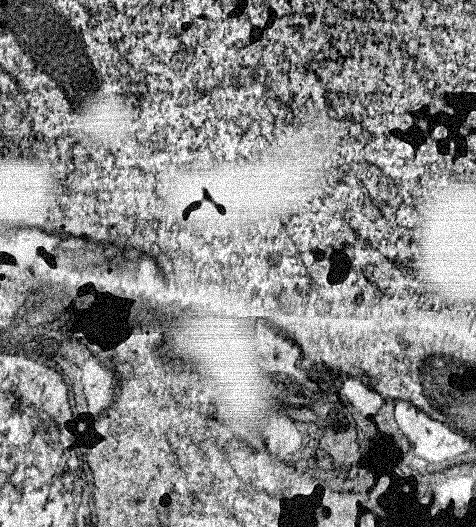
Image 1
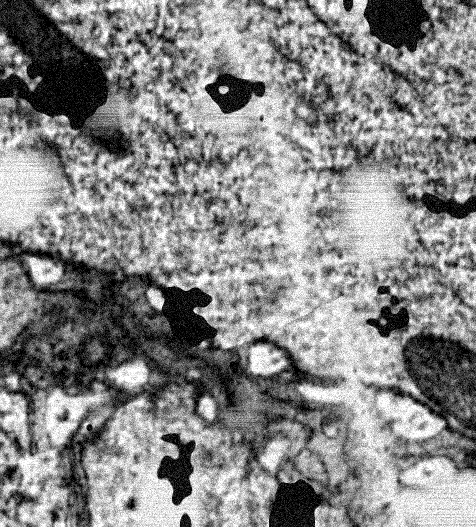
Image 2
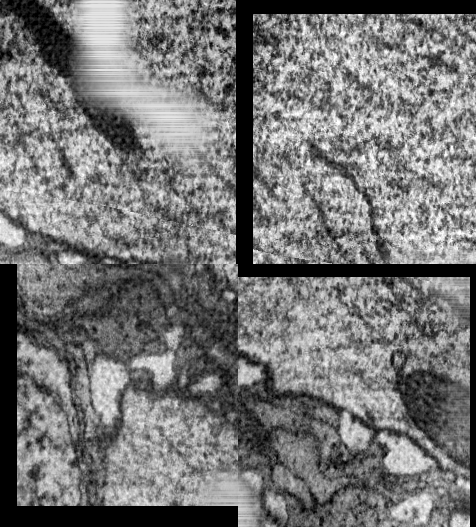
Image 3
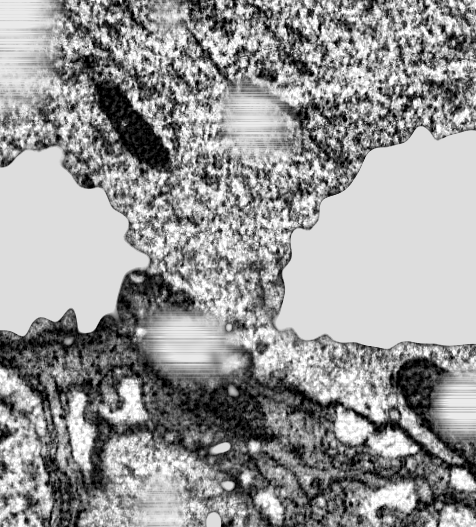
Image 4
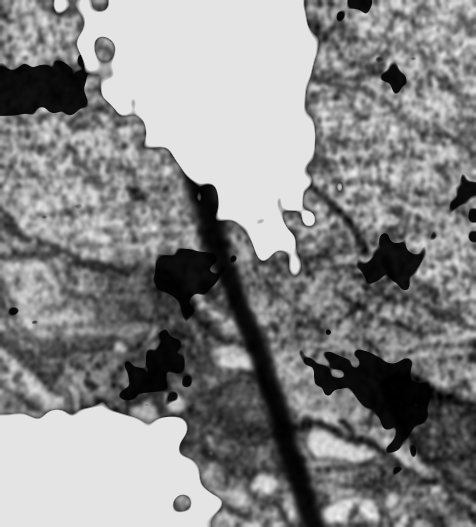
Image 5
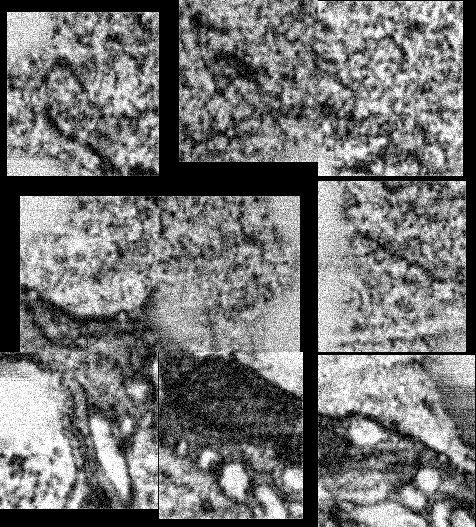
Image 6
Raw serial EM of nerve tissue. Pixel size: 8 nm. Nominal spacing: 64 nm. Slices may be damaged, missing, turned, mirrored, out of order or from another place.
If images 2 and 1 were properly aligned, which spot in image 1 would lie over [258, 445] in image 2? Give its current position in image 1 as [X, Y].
[264, 443]

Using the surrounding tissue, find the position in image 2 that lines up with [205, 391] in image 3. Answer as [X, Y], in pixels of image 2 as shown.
[196, 414]

